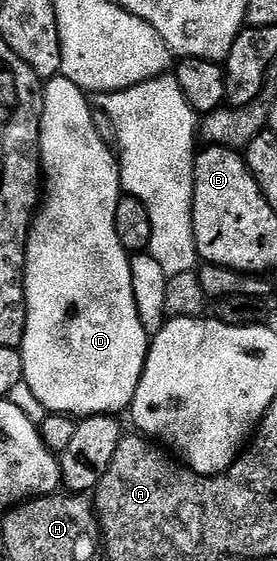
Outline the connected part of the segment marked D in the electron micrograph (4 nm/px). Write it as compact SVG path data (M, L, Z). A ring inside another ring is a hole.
M60 74L44 85L45 101L43 102L43 118L41 119L41 170L43 173L43 195L39 207L33 217L33 227L29 230L29 241L25 247L25 309L27 322L24 328L24 342L20 346L24 358L24 383L29 385L45 410L55 413L84 418L95 415L116 415L117 412L132 407L135 391L145 369L146 354L151 343L148 332L143 330L139 319L138 307L131 290L131 256L119 242L119 234L115 234L115 206L122 198L121 169L114 149L104 144L92 121L93 108L88 95L75 82L71 82Z

